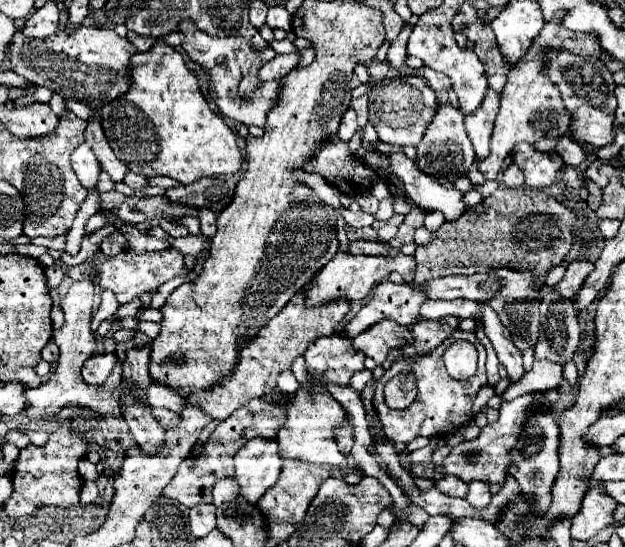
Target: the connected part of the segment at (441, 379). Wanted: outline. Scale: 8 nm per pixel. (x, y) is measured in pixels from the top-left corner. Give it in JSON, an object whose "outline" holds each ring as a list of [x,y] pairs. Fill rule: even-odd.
{"outline":[[[456,330],[450,338],[446,338],[436,350],[432,350],[430,354],[424,354],[424,356],[418,356],[414,358],[412,362],[404,362],[404,360],[396,360],[392,364],[390,370],[384,372],[384,376],[376,382],[376,392],[374,392],[374,408],[376,408],[376,414],[384,426],[384,434],[390,442],[402,442],[402,444],[408,444],[410,440],[418,438],[418,436],[426,436],[426,438],[432,438],[432,436],[440,436],[442,432],[448,432],[452,428],[460,428],[464,422],[472,420],[472,402],[478,394],[478,390],[482,386],[488,384],[488,378],[486,378],[486,370],[484,370],[484,362],[486,362],[486,350],[484,346],[480,344],[480,340],[476,338],[476,334],[470,334],[470,332],[462,332],[462,330]],[[456,340],[466,340],[470,344],[476,346],[478,350],[478,370],[476,370],[476,376],[470,376],[466,380],[454,380],[448,372],[446,372],[446,366],[444,366],[444,360],[442,360],[442,354],[446,352],[446,348],[450,348]],[[402,372],[412,372],[416,376],[416,384],[418,384],[418,396],[414,400],[414,404],[410,404],[406,410],[392,410],[386,406],[384,402],[384,384],[394,378],[396,374],[402,374]]]}

